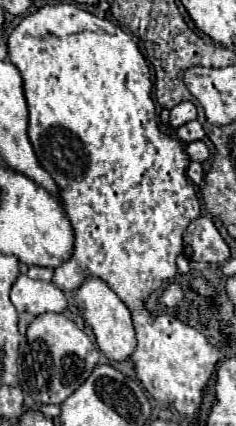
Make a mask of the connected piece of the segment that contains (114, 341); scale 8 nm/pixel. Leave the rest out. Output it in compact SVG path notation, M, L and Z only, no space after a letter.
M100 278L86 280L74 292L74 302L76 302L78 310L82 312L84 320L92 326L98 348L104 352L104 356L108 360L116 360L116 362L128 360L132 356L132 352L136 350L136 330L132 324L132 314L130 314L128 306L106 286L106 282L102 282Z

